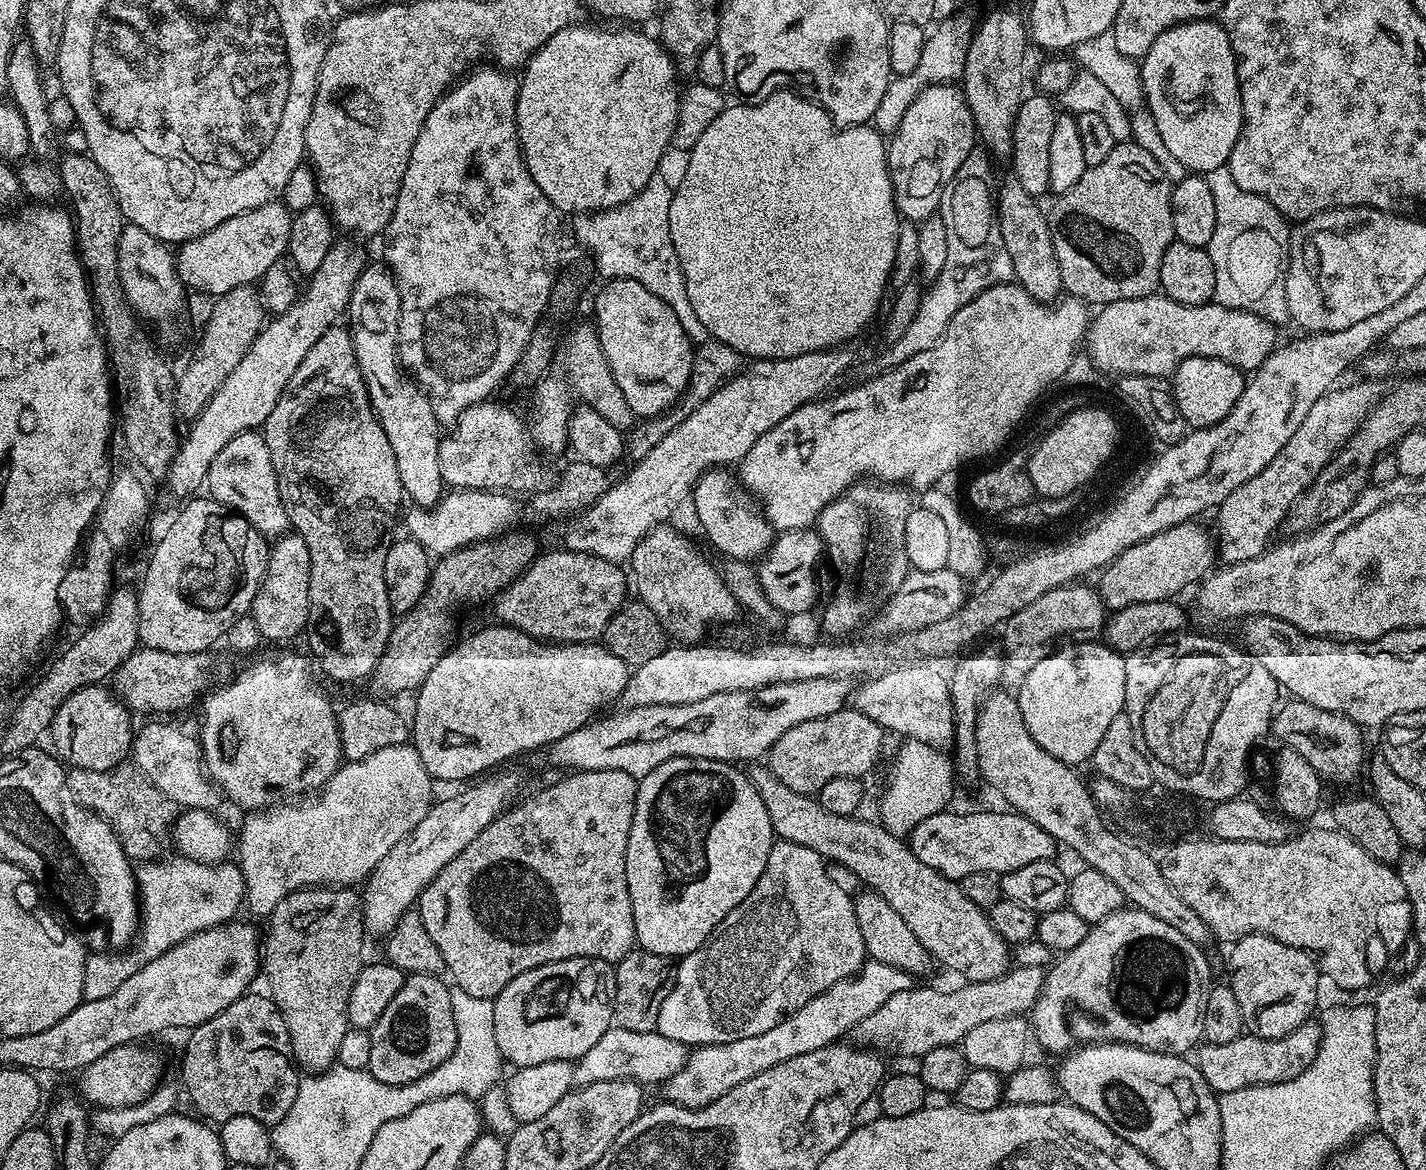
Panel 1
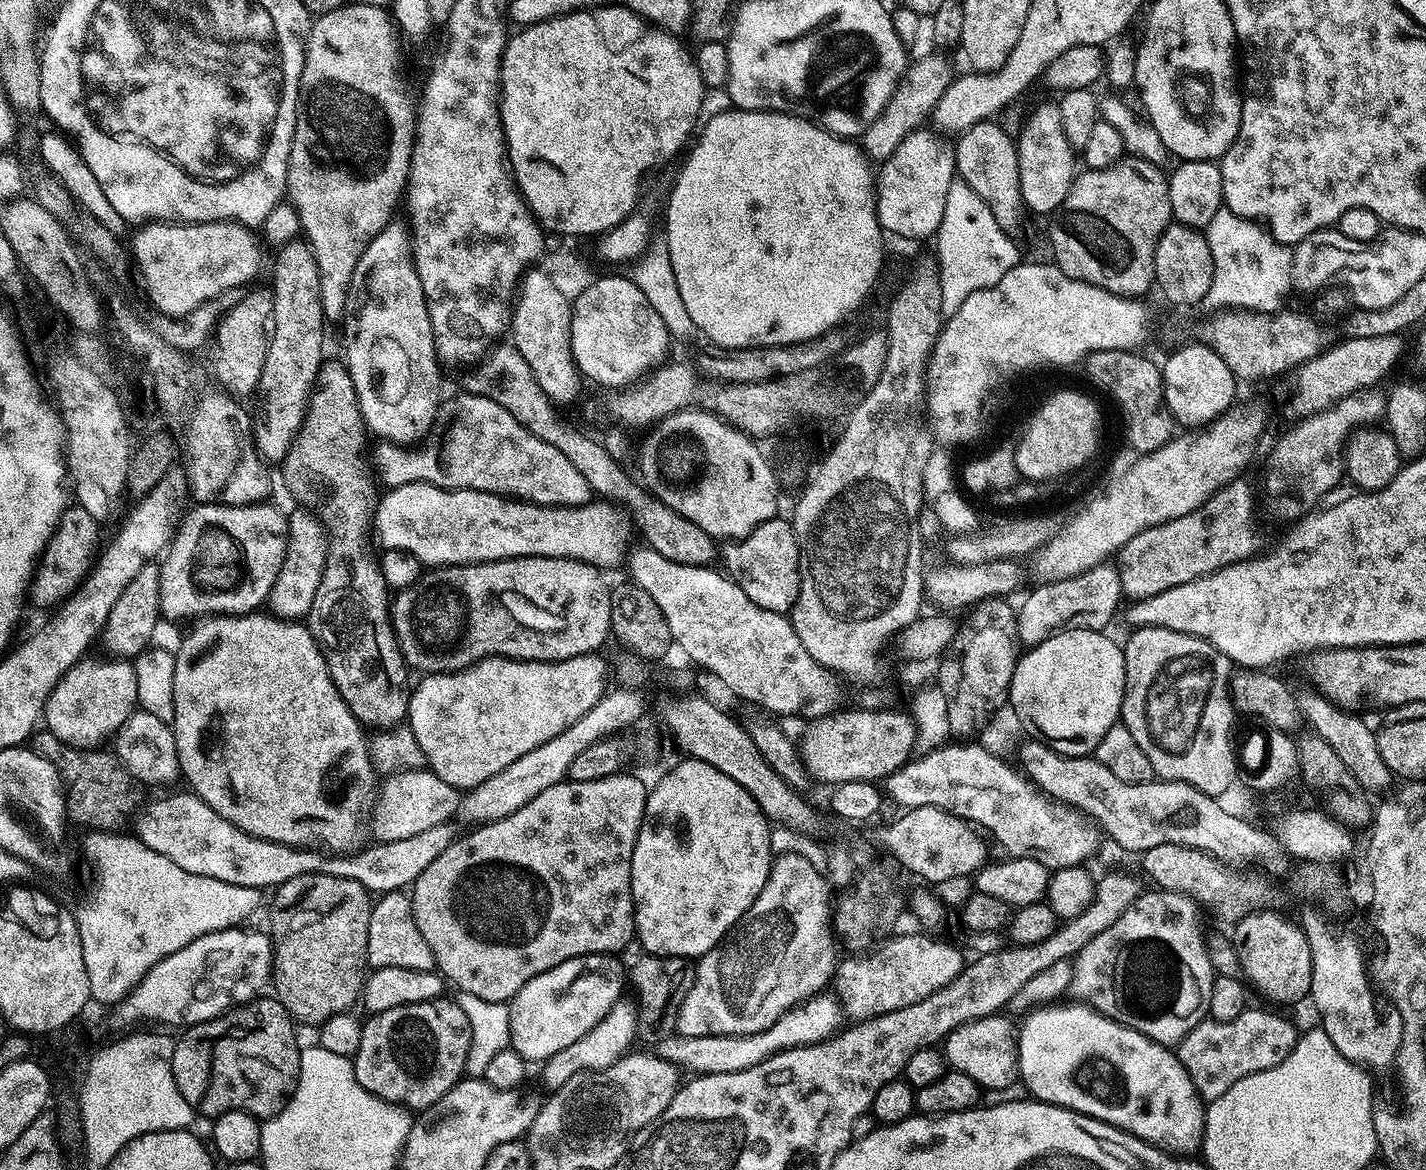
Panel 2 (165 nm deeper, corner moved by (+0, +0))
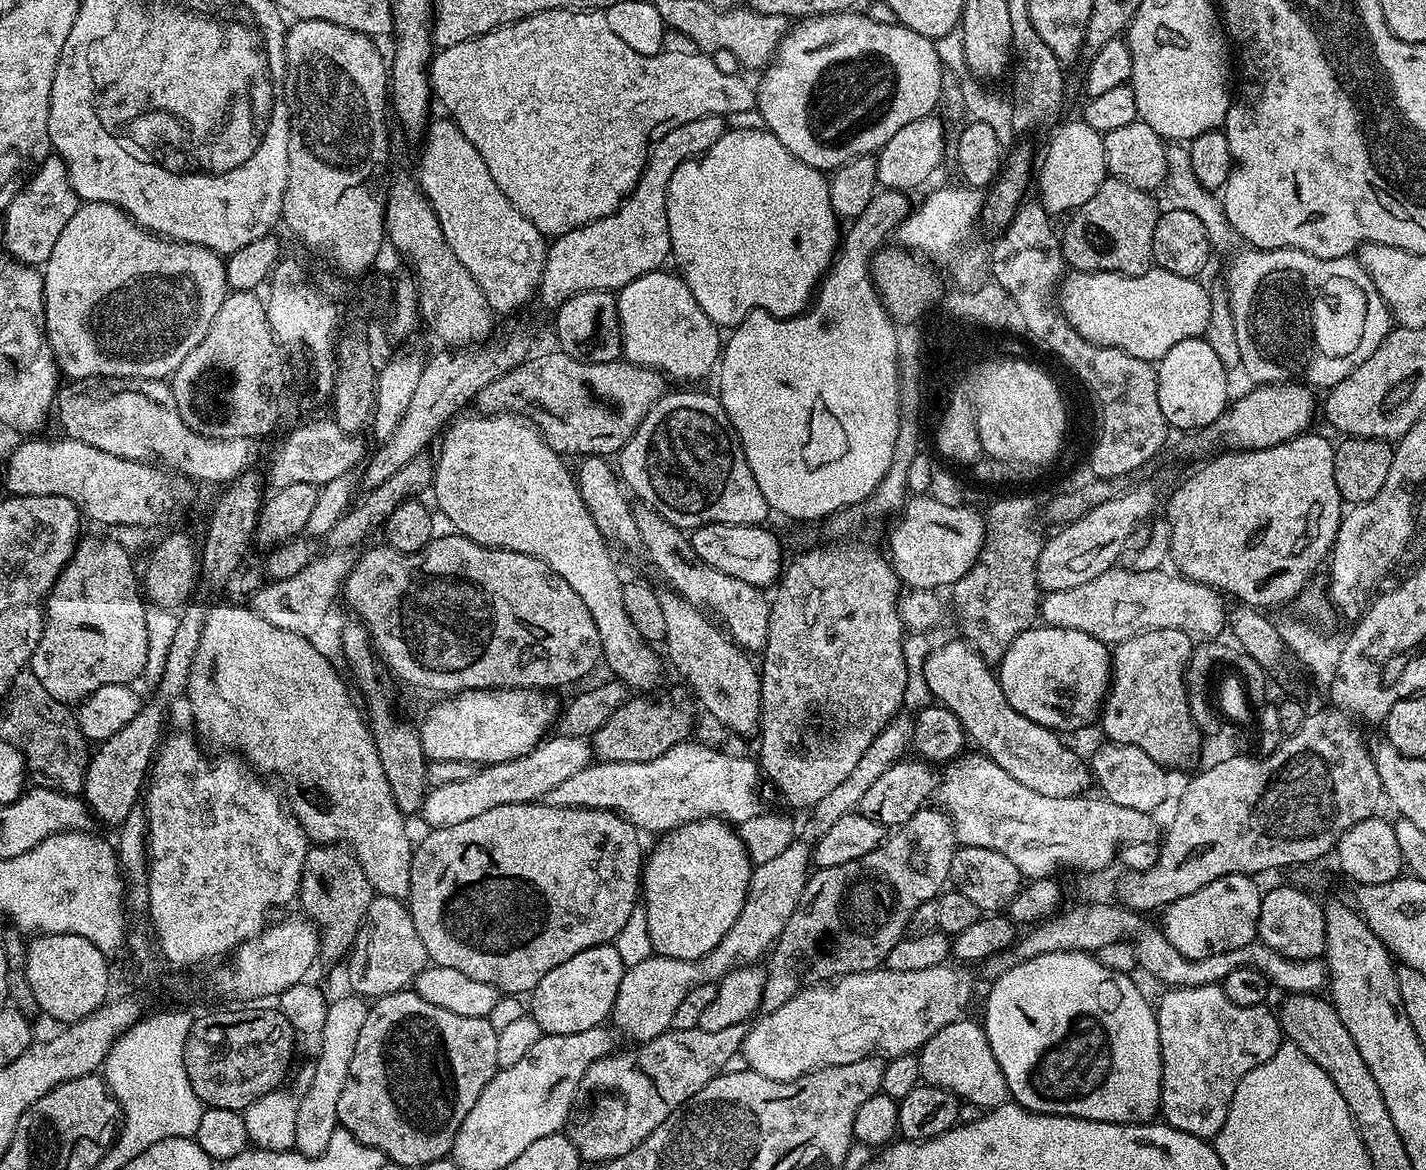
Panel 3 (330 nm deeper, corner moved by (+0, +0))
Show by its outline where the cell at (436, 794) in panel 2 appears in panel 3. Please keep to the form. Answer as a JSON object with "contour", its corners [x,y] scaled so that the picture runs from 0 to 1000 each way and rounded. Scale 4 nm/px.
{"contour":[[[387,627],[379,632],[376,639],[368,646],[364,646],[358,651],[336,656],[332,664],[327,665],[327,668],[316,668],[313,672],[301,673],[297,681],[296,698],[297,697],[298,703],[303,708],[312,708],[321,706],[321,703],[327,703],[329,699],[333,699],[340,692],[346,692],[346,689],[377,685],[384,675],[393,671],[397,665],[402,664],[416,652],[416,650],[416,639],[410,630]]]}

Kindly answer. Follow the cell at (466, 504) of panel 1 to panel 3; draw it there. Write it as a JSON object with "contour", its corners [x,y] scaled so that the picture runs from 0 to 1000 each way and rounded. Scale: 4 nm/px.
{"contour":[[[231,470],[229,475],[217,478],[216,482],[206,494],[200,496],[192,496],[186,498],[186,503],[182,503],[177,509],[175,519],[177,522],[181,524],[189,535],[195,535],[195,538],[203,538],[203,542],[209,542],[217,545],[221,544],[221,540],[230,530],[230,522],[233,520],[233,515],[237,513],[241,502],[241,495],[245,491],[248,482],[250,481],[251,475],[247,470]]]}

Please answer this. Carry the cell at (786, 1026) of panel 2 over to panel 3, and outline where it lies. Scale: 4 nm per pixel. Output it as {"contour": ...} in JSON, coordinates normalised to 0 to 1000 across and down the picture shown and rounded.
{"contour":[[[658,824],[652,829],[628,831],[618,826],[612,831],[602,831],[579,841],[572,841],[554,853],[554,856],[546,860],[546,863],[535,866],[527,876],[528,879],[522,881],[520,906],[522,903],[525,909],[522,910],[527,915],[534,916],[537,921],[559,923],[572,913],[602,908],[612,902],[615,898],[614,896],[623,899],[623,903],[642,900],[653,885],[658,884],[661,877],[677,868],[676,861],[682,855],[682,834],[678,826],[670,826],[673,827],[668,828],[665,824]]]}

